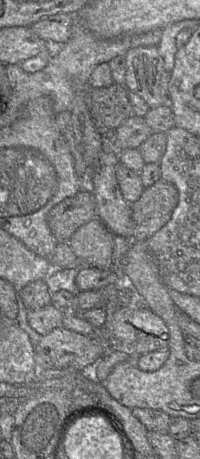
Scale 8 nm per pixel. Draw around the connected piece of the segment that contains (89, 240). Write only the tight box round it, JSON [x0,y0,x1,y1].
[68,218,114,269]

